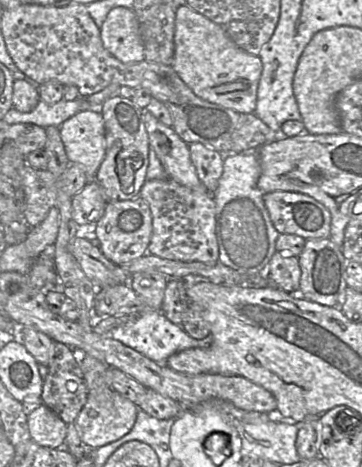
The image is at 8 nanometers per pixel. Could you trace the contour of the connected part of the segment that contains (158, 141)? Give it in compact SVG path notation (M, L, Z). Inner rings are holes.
M142 109L142 117L148 134L149 147L155 151L167 178L186 187L203 187L191 162L189 145L172 127L163 125L147 110Z

